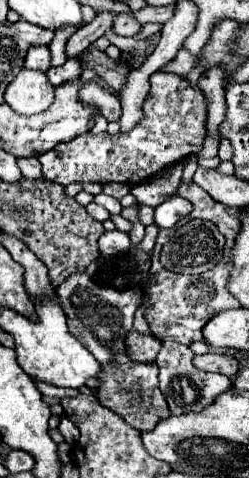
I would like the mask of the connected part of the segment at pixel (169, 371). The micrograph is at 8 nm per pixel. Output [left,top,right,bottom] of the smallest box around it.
[155,342,231,414]

